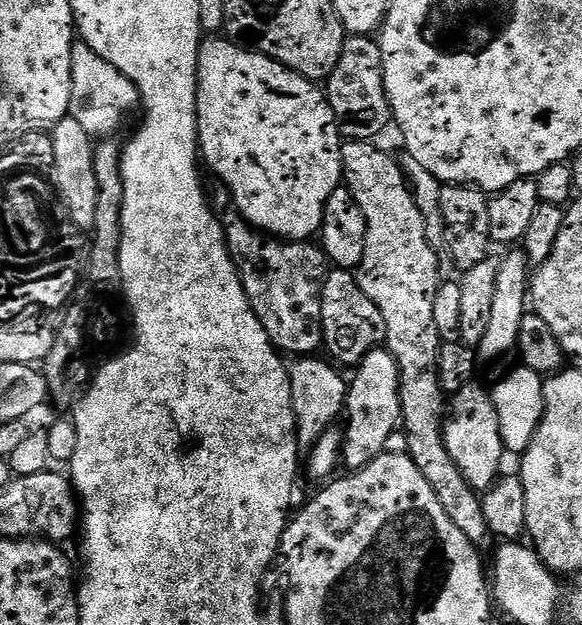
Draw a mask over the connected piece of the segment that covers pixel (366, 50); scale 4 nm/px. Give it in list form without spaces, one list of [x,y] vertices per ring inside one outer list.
[[[349,35],[346,38],[339,65],[335,65],[327,80],[327,98],[342,140],[373,141],[378,138],[376,135],[391,127],[391,112],[383,81],[381,44],[376,38],[368,35]]]

